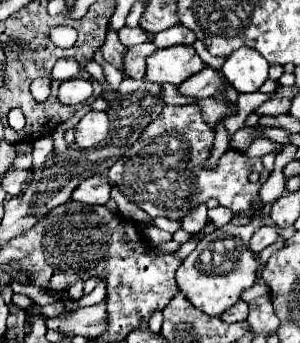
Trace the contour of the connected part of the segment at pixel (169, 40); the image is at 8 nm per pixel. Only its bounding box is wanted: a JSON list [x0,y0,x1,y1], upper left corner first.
[154,23,194,49]

